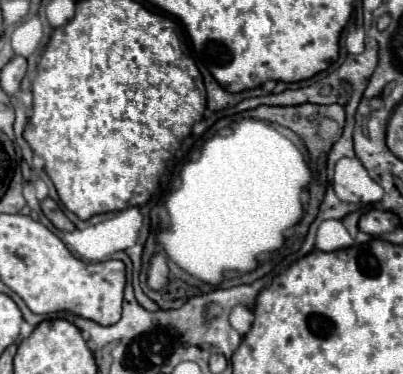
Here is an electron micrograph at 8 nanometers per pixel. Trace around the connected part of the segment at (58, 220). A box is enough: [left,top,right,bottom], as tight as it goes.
[40,199,76,231]

